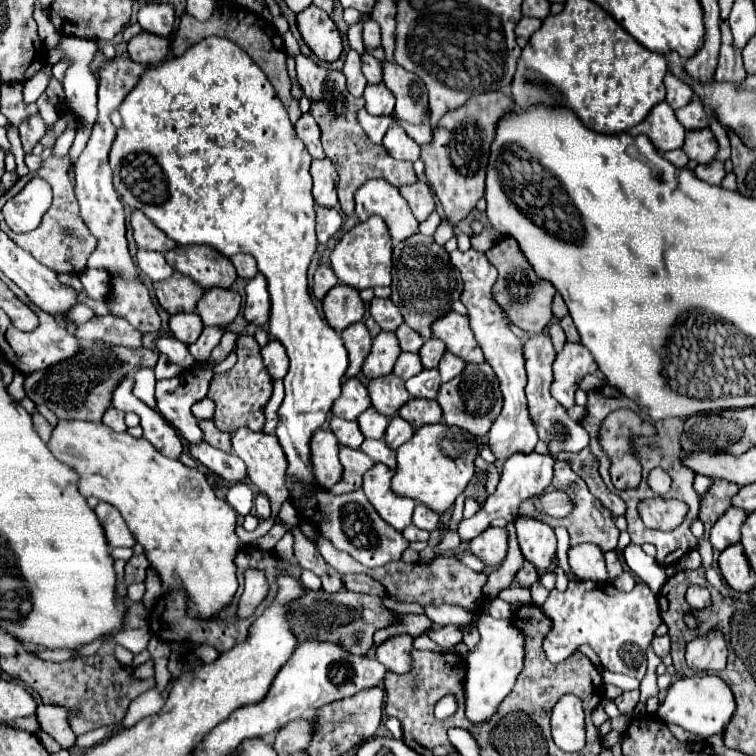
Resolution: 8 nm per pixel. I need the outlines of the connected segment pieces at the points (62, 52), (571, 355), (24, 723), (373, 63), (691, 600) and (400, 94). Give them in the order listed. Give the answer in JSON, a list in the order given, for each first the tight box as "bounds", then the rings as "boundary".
[{"bounds":[48,35,98,125],"boundary":[[[60,35],[58,43],[54,47],[48,47],[48,65],[56,65],[60,61],[68,61],[68,69],[62,77],[62,87],[64,87],[64,105],[72,111],[72,115],[76,115],[76,119],[80,123],[88,123],[92,125],[96,121],[96,89],[98,89],[98,77],[94,75],[94,71],[90,69],[90,63],[94,61],[94,55],[98,53],[98,45],[92,43],[90,39],[76,39],[76,37],[68,37],[68,35]]]},{"bounds":[552,343,598,409],"boundary":[[[566,343],[553,363],[552,395],[568,409],[574,405],[574,393],[586,375],[598,371],[592,353],[584,345]]]},{"bounds":[12,715,40,733],"boundary":[[[32,715],[30,719],[26,717],[26,719],[18,719],[16,723],[12,723],[12,727],[16,727],[16,729],[26,729],[28,733],[38,733],[38,729],[40,729],[40,725],[38,725],[38,721],[36,721],[36,715]]]},{"bounds":[362,55,382,83],"boundary":[[[362,55],[362,73],[368,79],[368,83],[380,83],[382,81],[382,61],[372,55]]]},{"bounds":[685,585,710,611],"boundary":[[[692,585],[686,591],[685,599],[686,603],[690,605],[690,609],[694,609],[694,611],[702,611],[702,609],[710,607],[710,591],[700,585]]]},{"bounds":[384,63,430,123],"boundary":[[[384,63],[384,85],[396,97],[396,117],[408,123],[424,123],[430,119],[428,115],[428,91],[424,81],[420,81],[414,73],[404,71],[396,63]]]}]

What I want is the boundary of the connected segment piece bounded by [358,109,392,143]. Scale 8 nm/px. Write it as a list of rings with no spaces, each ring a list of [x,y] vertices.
[[[360,109],[358,111],[358,123],[364,127],[364,131],[372,139],[372,143],[380,143],[388,125],[392,123],[392,117],[372,117],[366,109]]]

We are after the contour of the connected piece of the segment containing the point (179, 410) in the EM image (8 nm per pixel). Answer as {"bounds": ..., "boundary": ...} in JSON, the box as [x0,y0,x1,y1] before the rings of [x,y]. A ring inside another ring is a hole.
{"bounds":[156,369,212,441],"boundary":[[[184,369],[178,377],[156,381],[156,409],[172,423],[186,441],[202,441],[198,421],[190,413],[190,407],[208,395],[212,369]]]}

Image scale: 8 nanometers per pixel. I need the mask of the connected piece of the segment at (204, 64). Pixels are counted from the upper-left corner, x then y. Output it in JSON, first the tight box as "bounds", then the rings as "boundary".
{"bounds":[110,37,348,499],"boundary":[[[206,37],[194,47],[190,47],[182,57],[168,59],[152,69],[148,69],[138,85],[134,87],[132,93],[124,99],[120,105],[120,115],[122,115],[122,127],[116,133],[116,139],[110,149],[110,167],[114,171],[114,189],[118,191],[122,203],[130,205],[132,209],[140,209],[146,217],[150,217],[170,239],[178,245],[202,244],[212,245],[218,249],[222,255],[232,257],[236,253],[250,253],[258,261],[258,271],[266,277],[268,281],[268,291],[270,291],[270,301],[272,301],[272,311],[270,311],[270,321],[268,321],[268,331],[274,339],[278,339],[290,357],[290,369],[284,377],[284,387],[286,387],[286,397],[284,403],[278,411],[278,425],[276,425],[276,437],[284,449],[284,455],[288,459],[288,471],[286,477],[292,479],[290,483],[290,497],[292,499],[302,499],[312,491],[312,487],[318,487],[314,475],[312,475],[312,461],[310,461],[310,439],[316,429],[320,429],[326,421],[326,415],[332,407],[332,403],[340,397],[340,381],[346,373],[348,367],[348,353],[344,353],[344,345],[340,339],[340,333],[336,333],[322,317],[318,315],[312,297],[308,295],[308,279],[306,271],[312,261],[312,255],[316,251],[316,233],[314,233],[314,199],[312,199],[312,177],[310,177],[310,161],[312,157],[308,155],[304,143],[298,139],[294,125],[288,119],[288,113],[284,105],[280,103],[272,83],[266,79],[264,71],[232,41],[224,37]]]}

